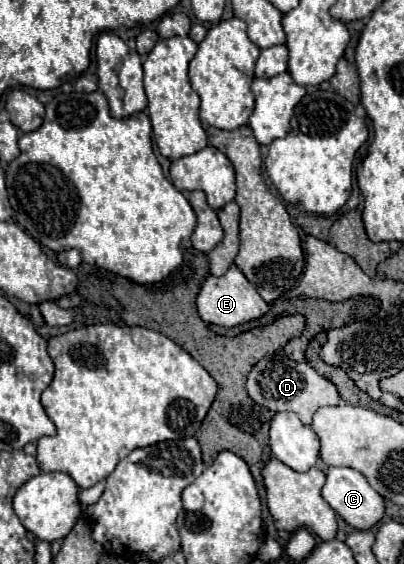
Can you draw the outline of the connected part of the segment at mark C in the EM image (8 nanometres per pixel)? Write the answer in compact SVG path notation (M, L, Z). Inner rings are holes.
M329 467L327 481L323 485L321 495L333 507L333 511L345 523L349 523L355 529L371 529L385 515L385 501L383 501L383 497L367 483L363 473L359 473L357 469L351 469L351 467Z

